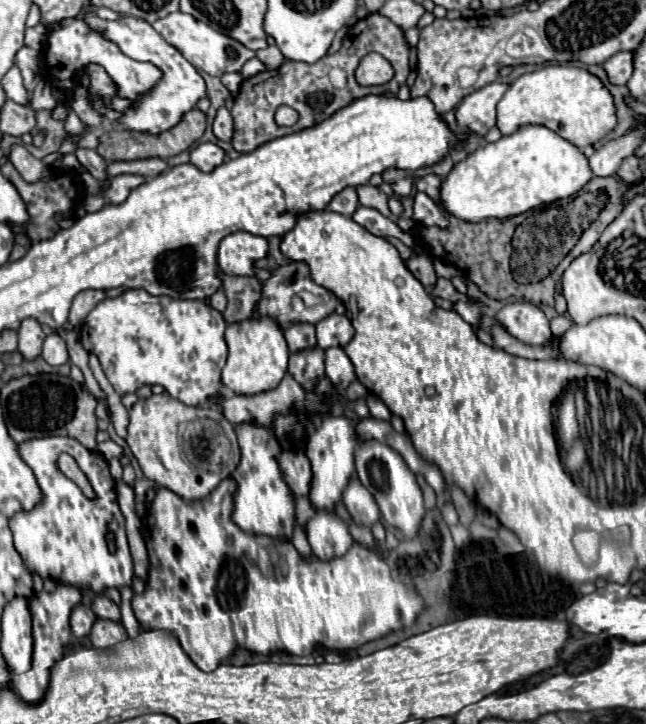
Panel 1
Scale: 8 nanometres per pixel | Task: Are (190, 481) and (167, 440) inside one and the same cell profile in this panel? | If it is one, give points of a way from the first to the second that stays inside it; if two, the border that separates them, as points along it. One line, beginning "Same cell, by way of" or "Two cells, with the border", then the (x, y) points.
Same cell, by way of (191, 478), (169, 463)

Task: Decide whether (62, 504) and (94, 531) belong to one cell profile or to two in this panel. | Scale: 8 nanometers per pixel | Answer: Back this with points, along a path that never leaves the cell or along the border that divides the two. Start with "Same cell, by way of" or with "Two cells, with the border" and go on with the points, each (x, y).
Same cell, by way of (77, 515)

